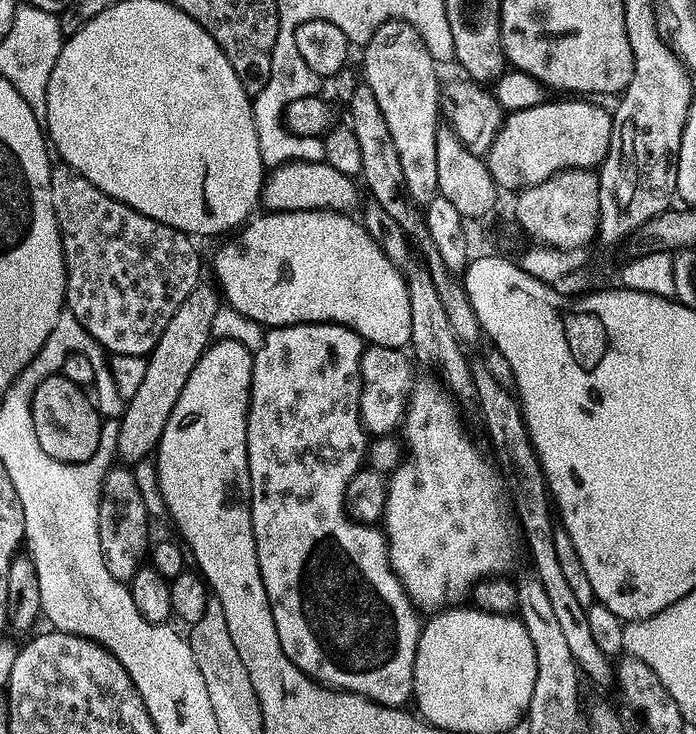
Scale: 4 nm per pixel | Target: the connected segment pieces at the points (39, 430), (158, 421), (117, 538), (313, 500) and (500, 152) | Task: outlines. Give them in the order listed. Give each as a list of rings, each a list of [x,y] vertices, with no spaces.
[[[61,374],[46,378],[35,391],[32,406],[34,429],[39,444],[50,458],[58,458],[67,464],[84,464],[99,453],[96,451],[100,448],[100,432],[92,428],[94,404],[87,394],[83,387]]]
[[[201,282],[186,296],[166,324],[154,350],[146,358],[145,377],[138,385],[138,390],[127,397],[124,414],[118,420],[120,429],[116,432],[116,448],[125,465],[136,466],[139,460],[147,456],[149,459],[155,453],[156,445],[162,438],[162,430],[166,430],[166,422],[178,402],[178,394],[182,394],[186,378],[212,342],[212,322],[221,305],[219,289],[213,283]]]
[[[109,467],[100,484],[100,501],[98,502],[98,530],[102,542],[102,554],[110,574],[125,582],[145,563],[150,552],[148,540],[148,508],[144,505],[144,496],[140,493],[140,484],[131,467]]]
[[[291,324],[285,328],[268,328],[260,349],[252,357],[252,390],[248,402],[248,469],[252,487],[252,529],[256,543],[258,570],[266,586],[266,598],[274,614],[274,626],[278,630],[278,642],[294,666],[301,668],[316,683],[342,692],[353,692],[385,704],[388,708],[399,708],[413,699],[412,675],[414,658],[418,650],[418,638],[422,620],[416,617],[417,605],[408,597],[408,591],[396,577],[392,559],[388,556],[388,538],[379,527],[362,524],[346,514],[344,495],[350,478],[360,471],[365,463],[366,433],[360,423],[360,359],[366,341],[352,328],[344,324]]]
[[[556,98],[556,101],[545,102],[517,112],[507,113],[504,123],[500,125],[498,134],[490,146],[486,163],[494,182],[501,188],[519,190],[529,188],[563,168],[595,169],[603,164],[608,154],[610,138],[614,135],[614,116],[600,104],[591,104],[588,98]]]

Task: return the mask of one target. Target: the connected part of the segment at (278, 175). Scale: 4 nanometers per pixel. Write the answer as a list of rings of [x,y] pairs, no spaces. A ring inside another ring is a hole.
[[[295,160],[289,164],[280,164],[265,175],[262,204],[270,212],[313,212],[323,208],[329,212],[348,214],[356,203],[361,203],[361,189],[358,184],[356,189],[356,184],[353,177],[342,174],[342,170],[334,170],[334,166],[325,164],[323,160]]]

